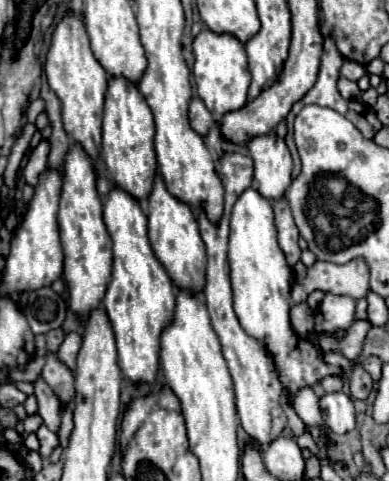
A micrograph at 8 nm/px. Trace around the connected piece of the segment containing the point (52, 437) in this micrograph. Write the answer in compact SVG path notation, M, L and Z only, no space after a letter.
M41 426L41 428L37 430L37 438L39 438L39 444L41 444L41 450L39 450L41 458L47 458L47 456L59 446L57 434L55 434L53 430L49 430L47 426Z

